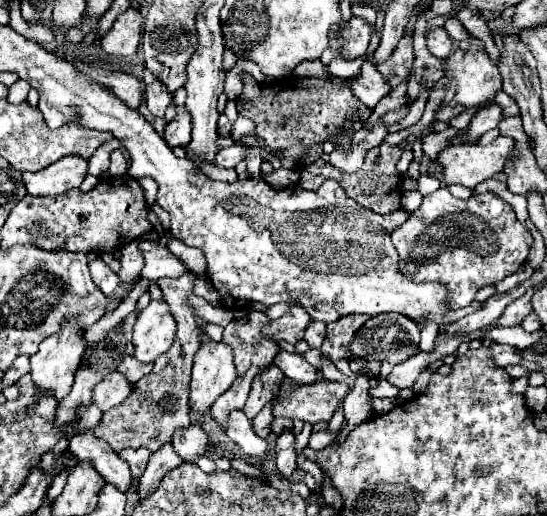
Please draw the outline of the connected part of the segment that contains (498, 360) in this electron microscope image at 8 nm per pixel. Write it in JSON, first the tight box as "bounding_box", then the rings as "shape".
{"bounding_box":[489,344,521,368],"shape":[[[493,344],[493,346],[489,346],[489,350],[491,350],[491,356],[495,358],[495,366],[499,366],[499,368],[505,368],[509,364],[519,364],[521,362],[521,358],[519,358],[519,354],[515,352],[513,346]]]}

